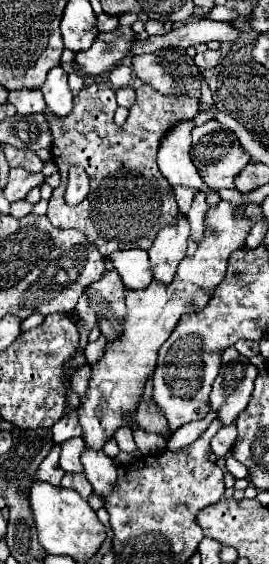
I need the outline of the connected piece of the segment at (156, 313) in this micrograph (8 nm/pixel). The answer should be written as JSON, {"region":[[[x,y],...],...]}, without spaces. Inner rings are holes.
{"region":[[[219,202],[205,216],[205,232],[199,242],[199,248],[193,256],[185,256],[179,262],[175,280],[171,284],[159,284],[153,280],[145,290],[127,290],[127,312],[123,316],[123,334],[109,340],[103,348],[103,356],[97,364],[91,364],[91,378],[85,396],[81,398],[81,406],[77,410],[79,424],[83,428],[85,448],[101,450],[105,442],[115,436],[115,430],[121,426],[129,426],[133,438],[143,450],[143,454],[159,454],[165,450],[165,440],[157,434],[145,432],[137,422],[125,420],[127,414],[133,414],[143,396],[145,384],[155,370],[157,350],[171,336],[177,322],[191,314],[193,310],[201,310],[213,296],[215,286],[223,280],[227,270],[229,256],[245,246],[245,238],[251,230],[251,220],[243,216],[243,206],[233,206],[231,202]]]}

